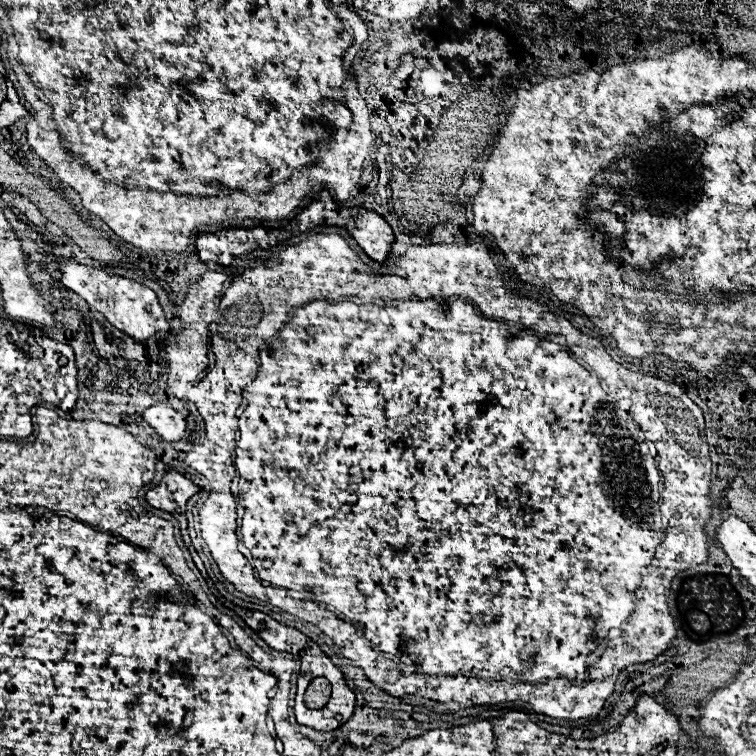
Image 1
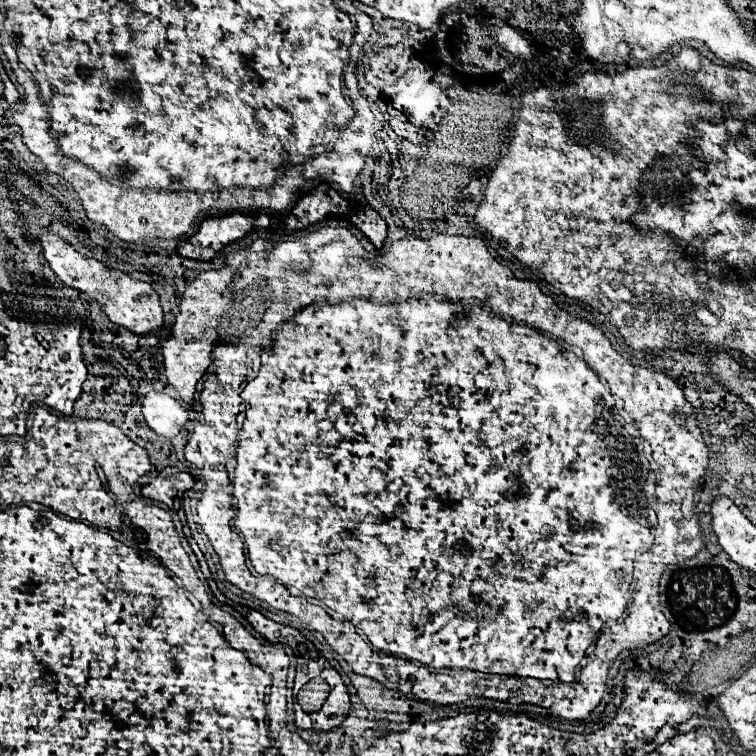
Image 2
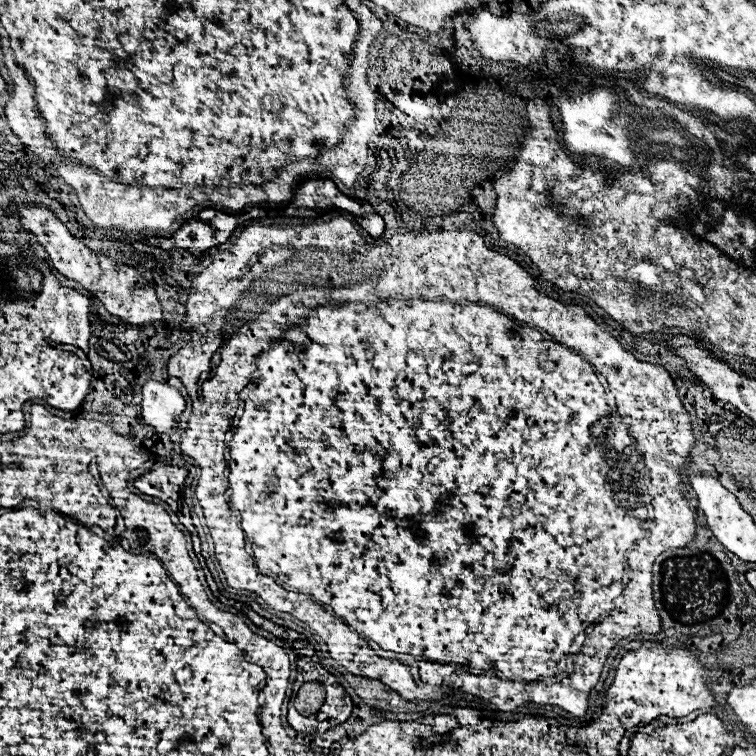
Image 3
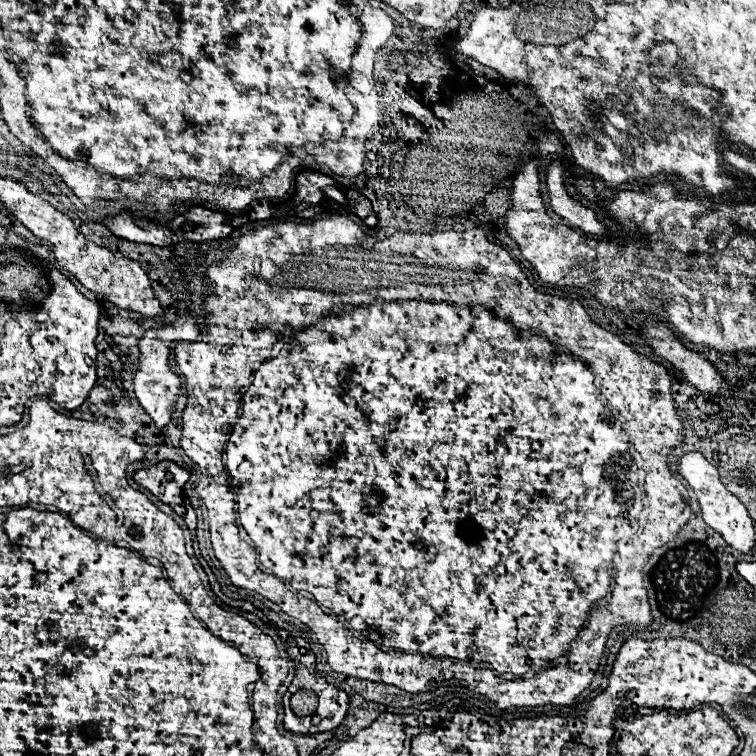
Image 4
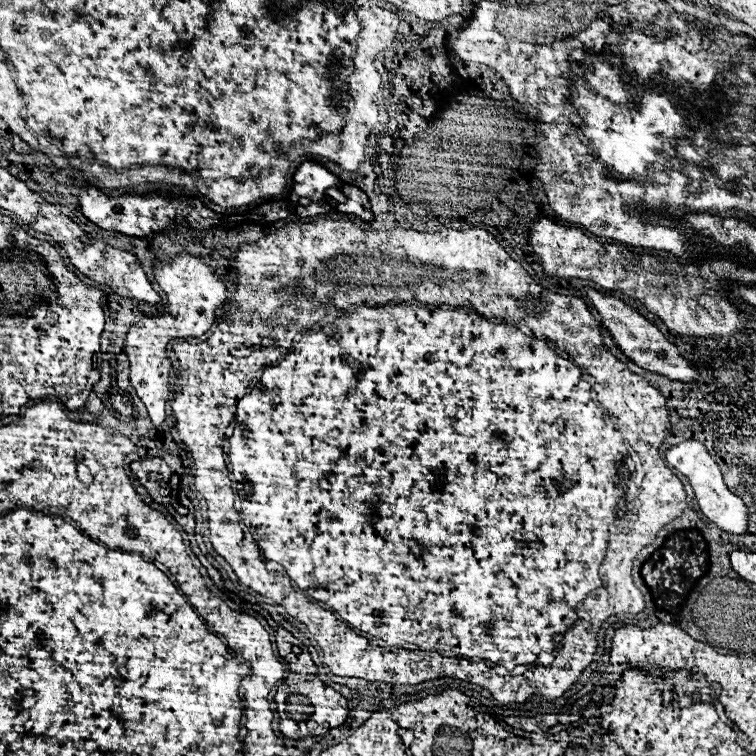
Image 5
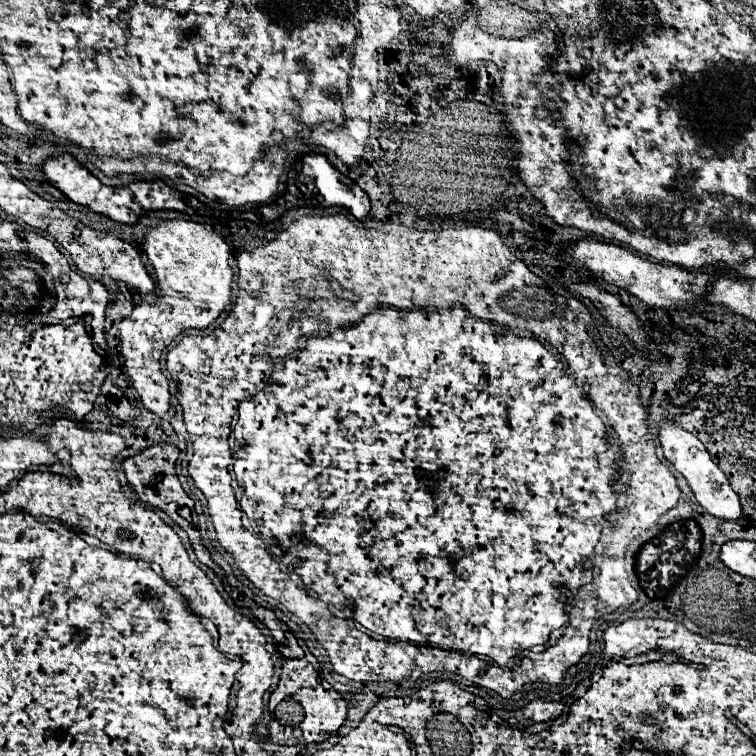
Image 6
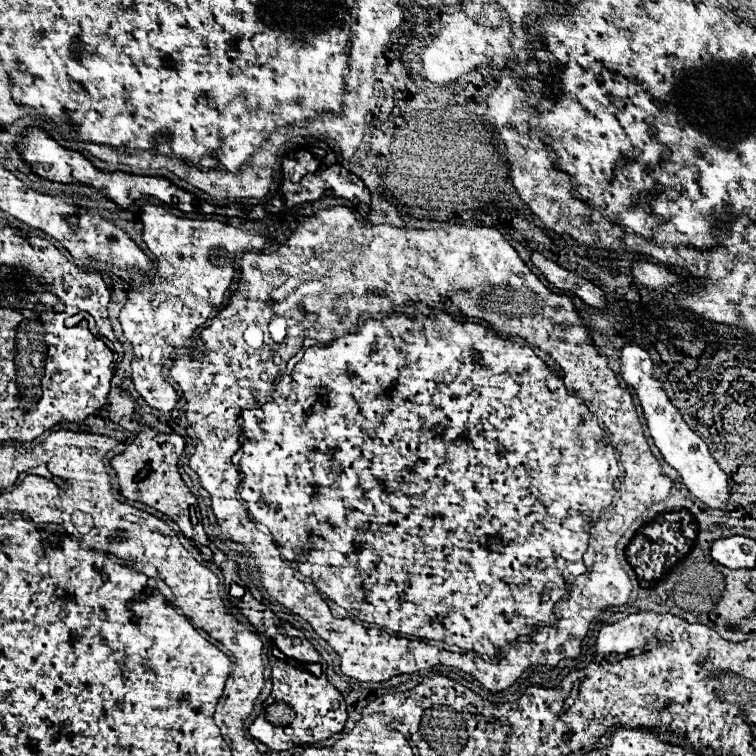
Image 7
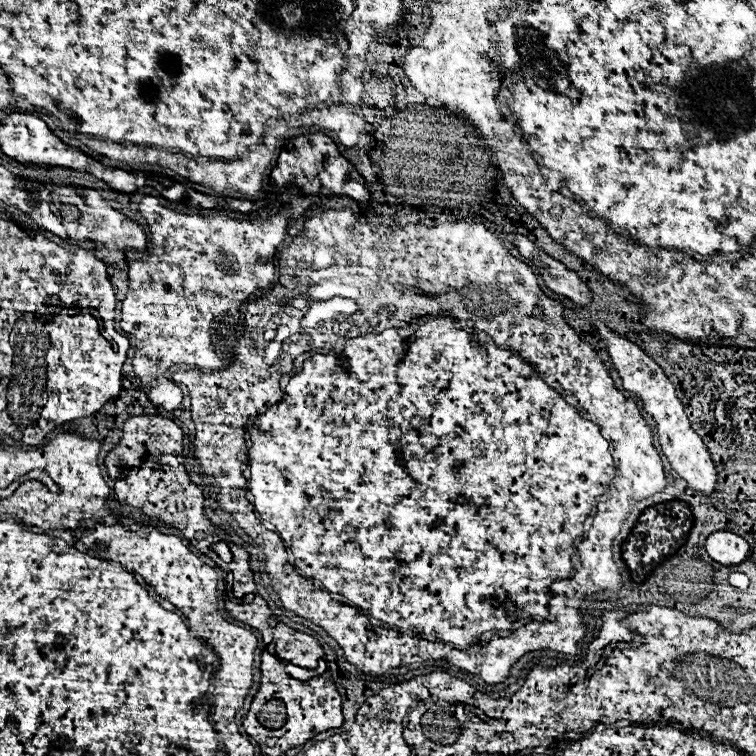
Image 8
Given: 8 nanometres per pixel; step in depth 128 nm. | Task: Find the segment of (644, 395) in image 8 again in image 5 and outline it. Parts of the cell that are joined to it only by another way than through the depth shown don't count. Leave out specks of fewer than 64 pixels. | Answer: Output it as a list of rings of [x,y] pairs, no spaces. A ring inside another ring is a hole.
[[[686,440],[678,446],[672,446],[666,452],[666,462],[670,464],[670,468],[682,472],[690,480],[690,484],[696,492],[696,500],[700,504],[700,510],[710,522],[714,522],[718,528],[722,528],[728,534],[748,534],[748,508],[746,508],[746,504],[726,488],[718,464],[712,460],[712,456],[706,452],[706,448],[700,442]]]

